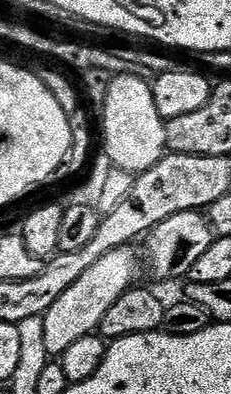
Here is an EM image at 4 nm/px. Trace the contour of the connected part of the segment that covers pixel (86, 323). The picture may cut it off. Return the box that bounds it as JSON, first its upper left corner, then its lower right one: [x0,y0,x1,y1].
[43,246,139,357]

